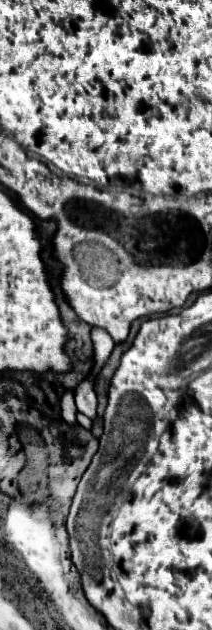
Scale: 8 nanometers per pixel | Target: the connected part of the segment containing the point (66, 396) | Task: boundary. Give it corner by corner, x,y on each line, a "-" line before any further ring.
66,389
59,399
61,416
64,421
70,425
76,425
77,408
74,401
74,393

